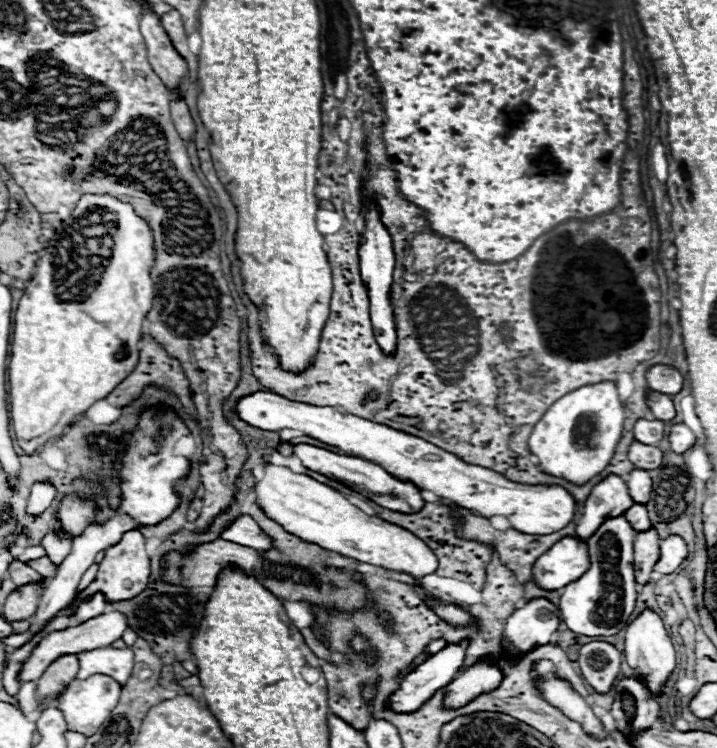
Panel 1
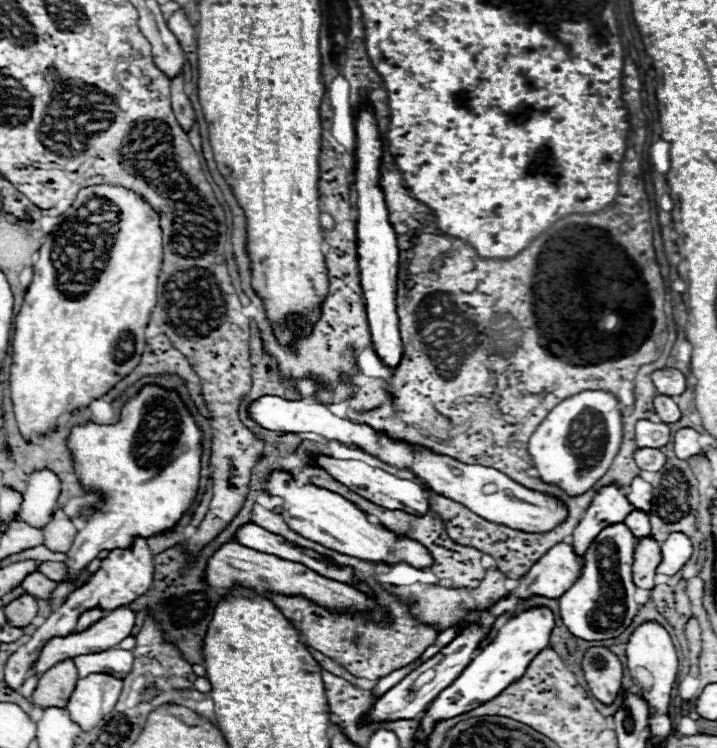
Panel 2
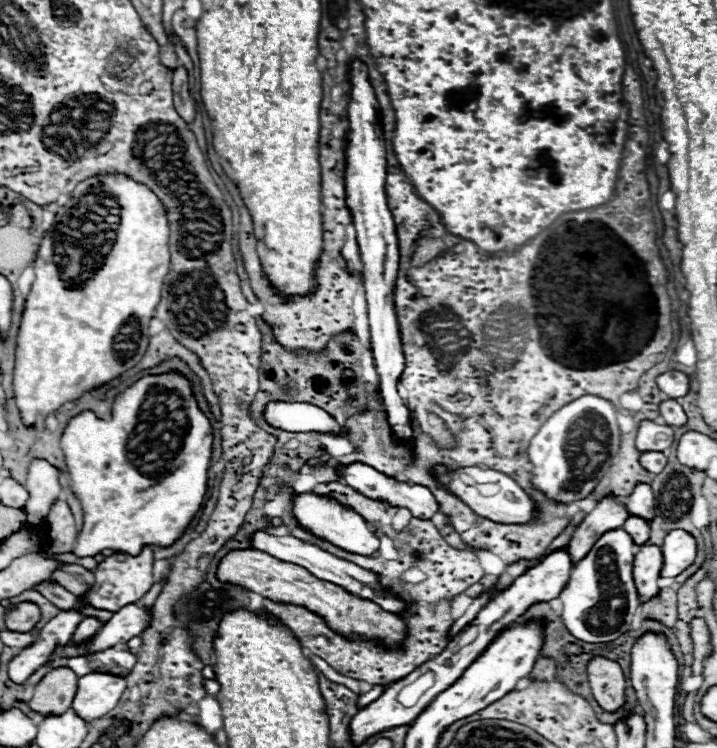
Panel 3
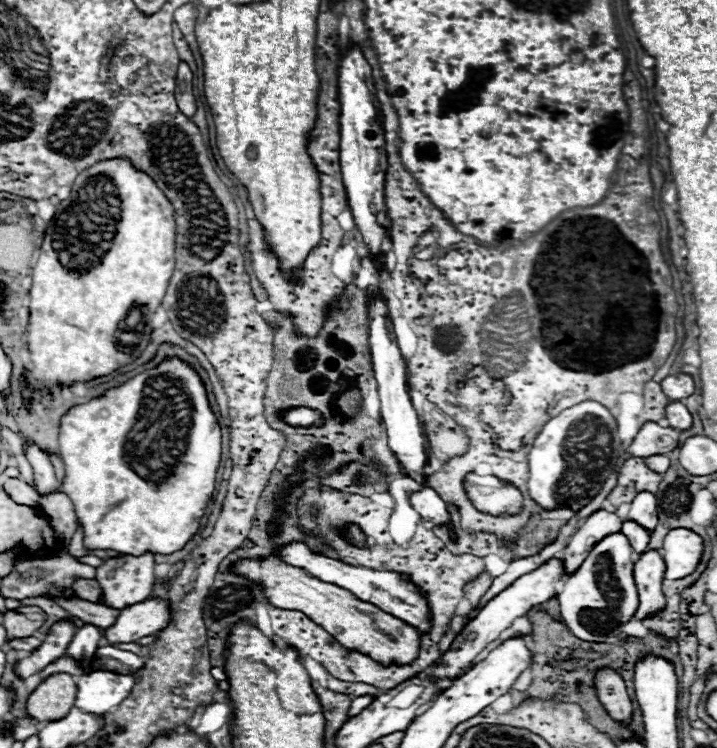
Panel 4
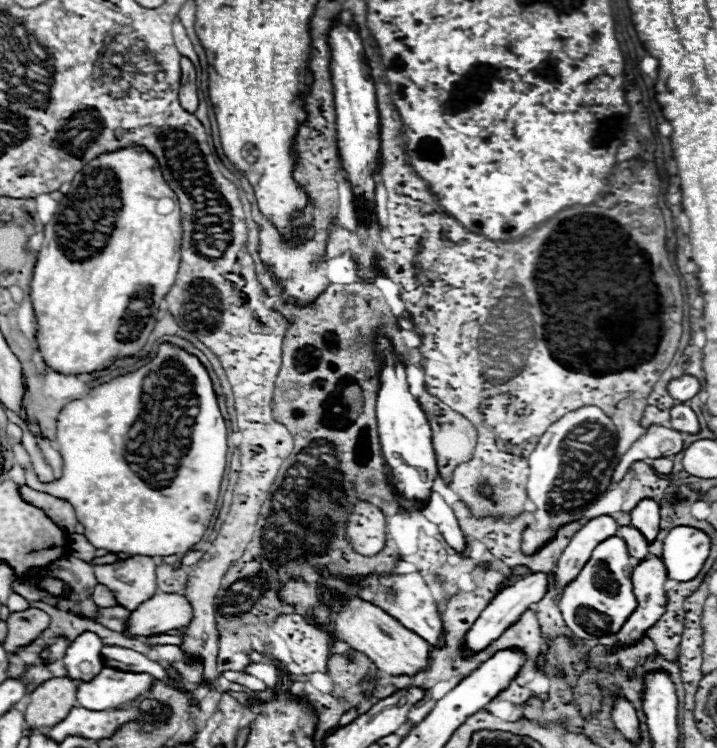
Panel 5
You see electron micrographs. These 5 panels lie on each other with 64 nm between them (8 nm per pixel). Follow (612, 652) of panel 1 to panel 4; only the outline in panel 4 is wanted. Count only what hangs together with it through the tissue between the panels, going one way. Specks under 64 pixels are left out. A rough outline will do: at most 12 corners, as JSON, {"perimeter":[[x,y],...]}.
{"perimeter":[[612,670],[596,674],[596,692],[610,718],[632,722],[632,700]]}

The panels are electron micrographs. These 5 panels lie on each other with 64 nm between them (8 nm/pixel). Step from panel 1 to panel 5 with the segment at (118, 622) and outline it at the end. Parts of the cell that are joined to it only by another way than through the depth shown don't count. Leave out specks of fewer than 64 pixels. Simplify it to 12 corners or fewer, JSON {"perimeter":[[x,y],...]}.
{"perimeter":[[158,592],[132,612],[128,636],[186,628],[184,594]]}

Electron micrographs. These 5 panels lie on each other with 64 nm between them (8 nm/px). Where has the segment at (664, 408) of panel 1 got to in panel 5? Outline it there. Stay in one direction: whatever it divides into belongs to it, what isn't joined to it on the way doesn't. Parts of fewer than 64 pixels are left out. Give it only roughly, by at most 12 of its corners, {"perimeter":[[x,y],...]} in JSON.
{"perimeter":[[686,404],[670,410],[670,424],[678,432],[698,434],[698,416]]}

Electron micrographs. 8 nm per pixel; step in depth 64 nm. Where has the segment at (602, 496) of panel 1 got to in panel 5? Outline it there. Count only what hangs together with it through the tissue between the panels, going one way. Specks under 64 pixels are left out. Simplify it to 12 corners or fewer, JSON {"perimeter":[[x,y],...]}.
{"perimeter":[[610,516],[590,520],[562,552],[554,580],[570,584],[596,544],[614,536]]}

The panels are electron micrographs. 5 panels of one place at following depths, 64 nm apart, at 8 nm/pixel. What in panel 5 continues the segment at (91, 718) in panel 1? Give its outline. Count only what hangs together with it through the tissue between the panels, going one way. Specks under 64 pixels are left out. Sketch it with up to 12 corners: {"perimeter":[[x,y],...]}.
{"perimeter":[[102,668],[78,682],[78,704],[110,710],[146,696],[150,674]]}

